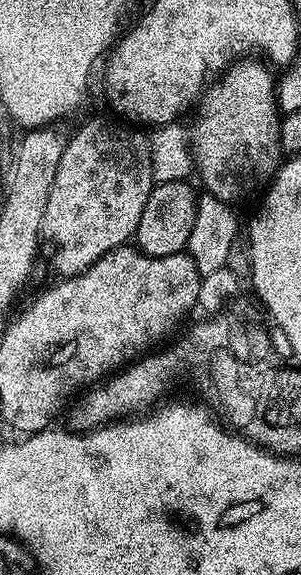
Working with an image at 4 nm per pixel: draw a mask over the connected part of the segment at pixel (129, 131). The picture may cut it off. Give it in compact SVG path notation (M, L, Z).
M95 117L85 122L79 133L70 134L63 148L61 163L57 163L57 175L53 175L53 187L45 203L41 233L46 244L47 241L51 244L51 265L59 272L60 278L84 273L101 255L130 242L137 231L137 223L141 223L141 211L145 211L151 188L157 183L148 134L142 128L115 121L102 121Z

